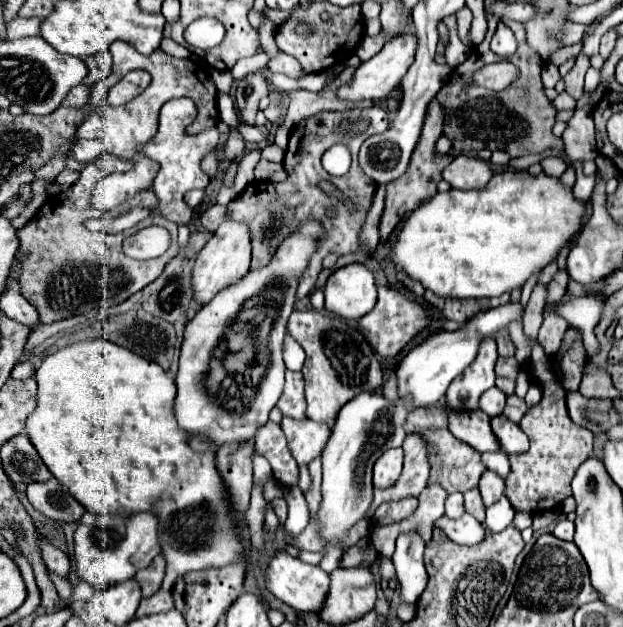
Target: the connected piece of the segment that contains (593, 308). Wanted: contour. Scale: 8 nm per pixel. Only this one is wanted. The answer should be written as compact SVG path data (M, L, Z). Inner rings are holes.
M590 295L568 299L562 297L558 303L558 313L568 321L570 327L578 327L584 333L584 349L588 357L594 357L600 353L600 343L594 339L594 327L602 317L602 305L604 299L594 299Z

